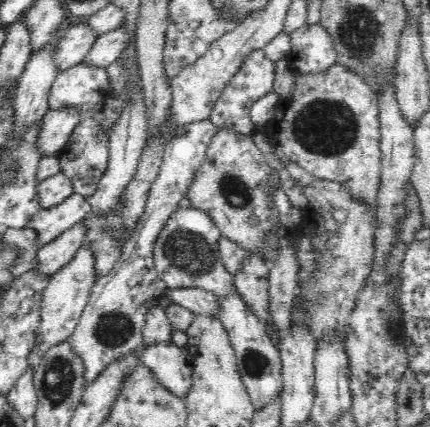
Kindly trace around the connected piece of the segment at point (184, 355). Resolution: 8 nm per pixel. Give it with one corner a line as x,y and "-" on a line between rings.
172,341
147,345
140,358
170,393
185,401
189,389
193,387
194,355
187,347
180,348

